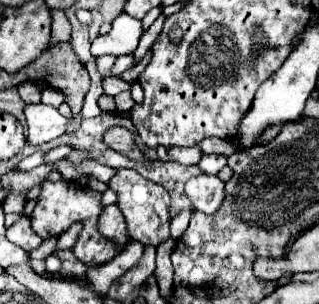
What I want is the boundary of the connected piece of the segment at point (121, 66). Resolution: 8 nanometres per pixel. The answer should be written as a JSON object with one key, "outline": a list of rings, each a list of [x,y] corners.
{"outline":[[[132,55],[120,56],[112,68],[112,76],[118,77],[118,72],[124,72],[135,67],[134,58]]]}

